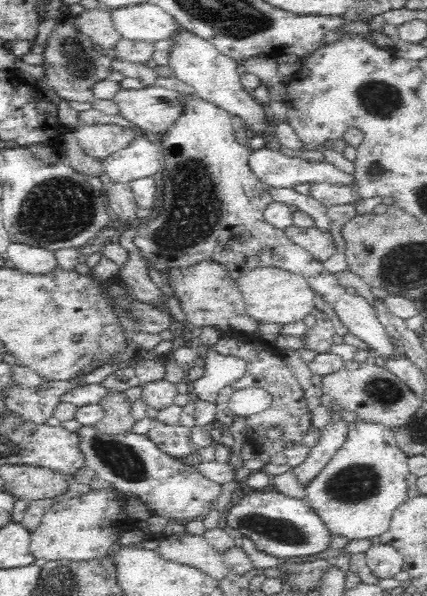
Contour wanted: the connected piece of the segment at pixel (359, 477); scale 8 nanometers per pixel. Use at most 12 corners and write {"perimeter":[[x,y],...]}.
{"perimeter":[[359,420],[305,501],[333,535],[389,529],[408,499],[394,429]]}

